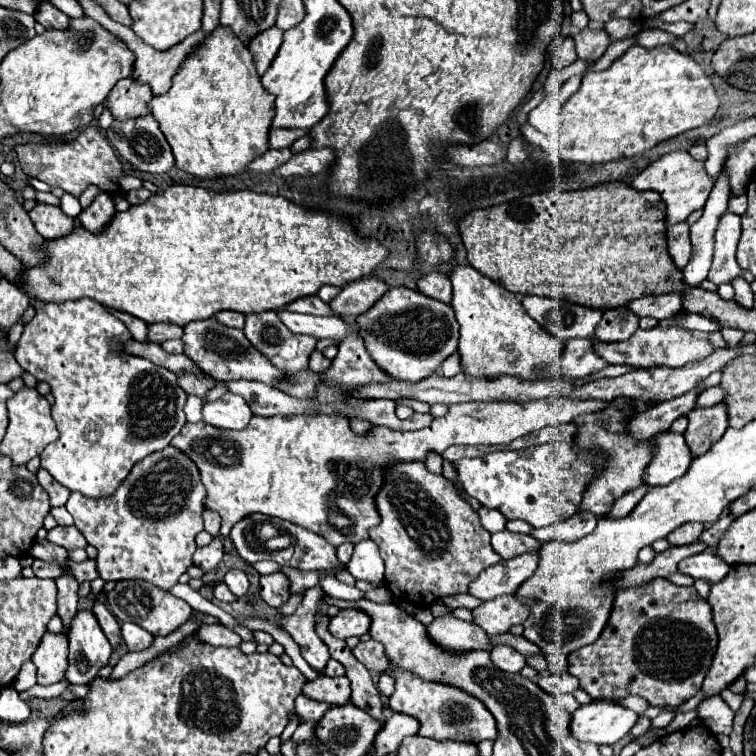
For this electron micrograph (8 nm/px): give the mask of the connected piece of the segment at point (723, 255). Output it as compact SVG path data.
M726 211L716 229L716 249L714 249L714 261L708 273L708 281L720 285L720 283L730 283L740 275L749 283L755 280L752 273L740 269L736 263L738 239L740 239L740 217Z

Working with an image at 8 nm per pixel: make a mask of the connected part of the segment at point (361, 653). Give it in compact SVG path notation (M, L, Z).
M370 639L370 641L362 641L358 643L354 649L352 649L352 655L362 663L366 665L368 669L376 669L376 671L384 671L388 667L388 659L384 655L384 647Z

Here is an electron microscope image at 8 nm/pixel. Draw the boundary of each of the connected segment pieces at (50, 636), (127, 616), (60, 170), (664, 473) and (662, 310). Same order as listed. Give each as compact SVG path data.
M46 633L32 655L38 669L38 685L52 685L64 679L68 667L68 639L64 633Z
M124 579L120 581L110 593L108 593L108 609L112 611L112 615L120 621L120 623L136 623L140 625L142 629L146 629L148 633L152 633L154 637L156 635L170 635L174 633L180 625L184 625L192 613L192 607L174 597L172 593L148 583L148 581L142 581L142 579Z
M94 127L94 131L84 131L82 137L70 141L70 143L58 143L58 145L16 145L18 161L22 165L22 171L28 177L36 177L40 181L46 181L50 187L62 187L64 191L72 195L80 195L90 183L98 185L106 193L118 193L118 177L122 175L122 165L116 155L116 151L110 147L108 139L102 131Z
M668 431L656 437L656 453L644 471L644 483L668 485L682 477L692 461L692 451L684 443L684 435Z
M666 293L666 295L652 295L652 297L640 297L628 305L630 311L634 311L638 317L654 317L654 319L664 319L670 315L676 315L682 311L682 293Z

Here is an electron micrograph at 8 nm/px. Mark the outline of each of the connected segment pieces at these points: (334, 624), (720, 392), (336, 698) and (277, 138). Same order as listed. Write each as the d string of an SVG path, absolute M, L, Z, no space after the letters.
M340 609L340 613L330 619L328 631L338 639L348 639L352 635L362 637L368 633L368 625L372 625L372 621L368 621L368 613L362 609Z
M714 385L714 387L706 389L704 395L698 397L698 405L696 405L696 407L710 407L710 405L716 405L716 403L720 403L724 397L726 397L726 391L724 391L720 385Z
M320 675L314 681L308 681L302 689L302 693L310 699L324 701L328 705L344 705L350 701L352 687L348 685L346 677L326 677Z
M270 129L270 149L290 147L298 137L304 137L302 129Z

